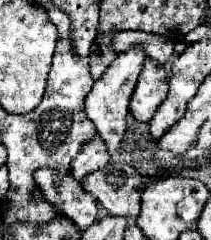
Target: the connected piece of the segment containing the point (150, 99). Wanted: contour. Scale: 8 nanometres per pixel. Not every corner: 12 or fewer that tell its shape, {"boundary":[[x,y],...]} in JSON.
{"boundary":[[146,57],[130,99],[138,121],[150,121],[166,99],[164,65]]}

